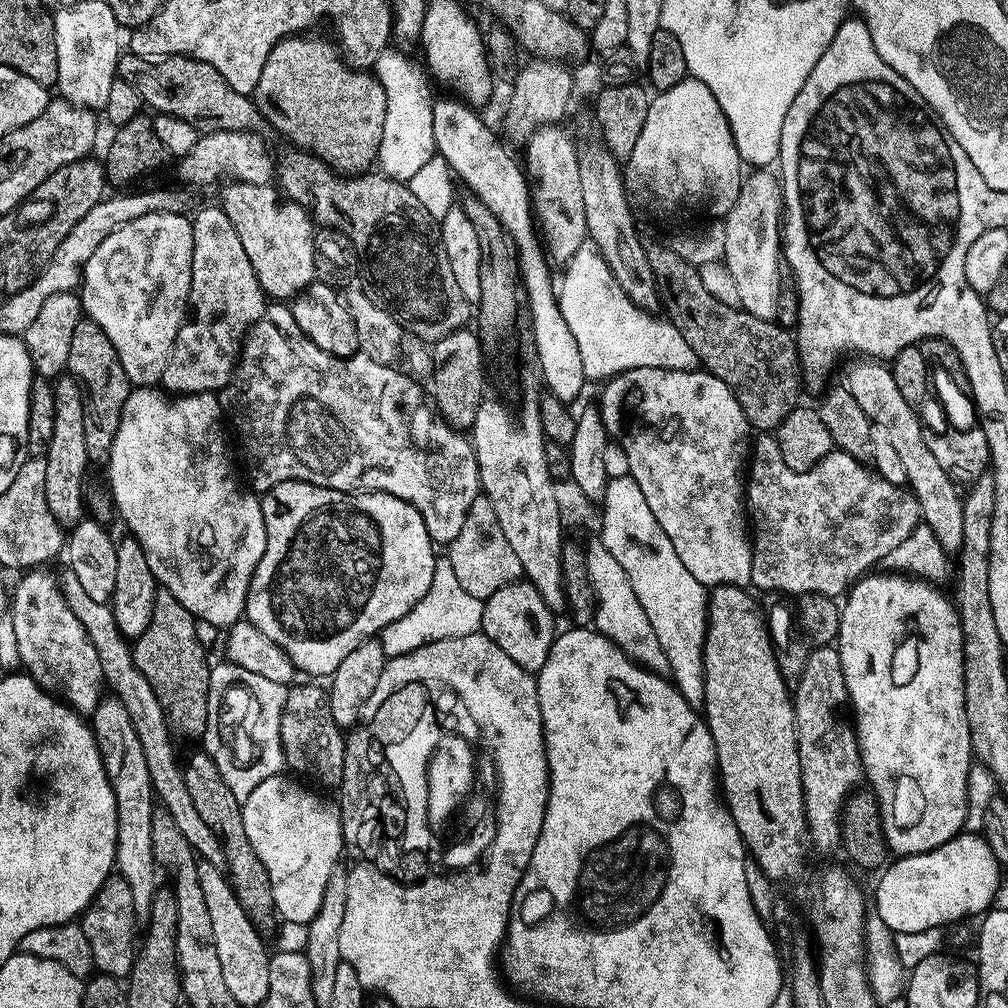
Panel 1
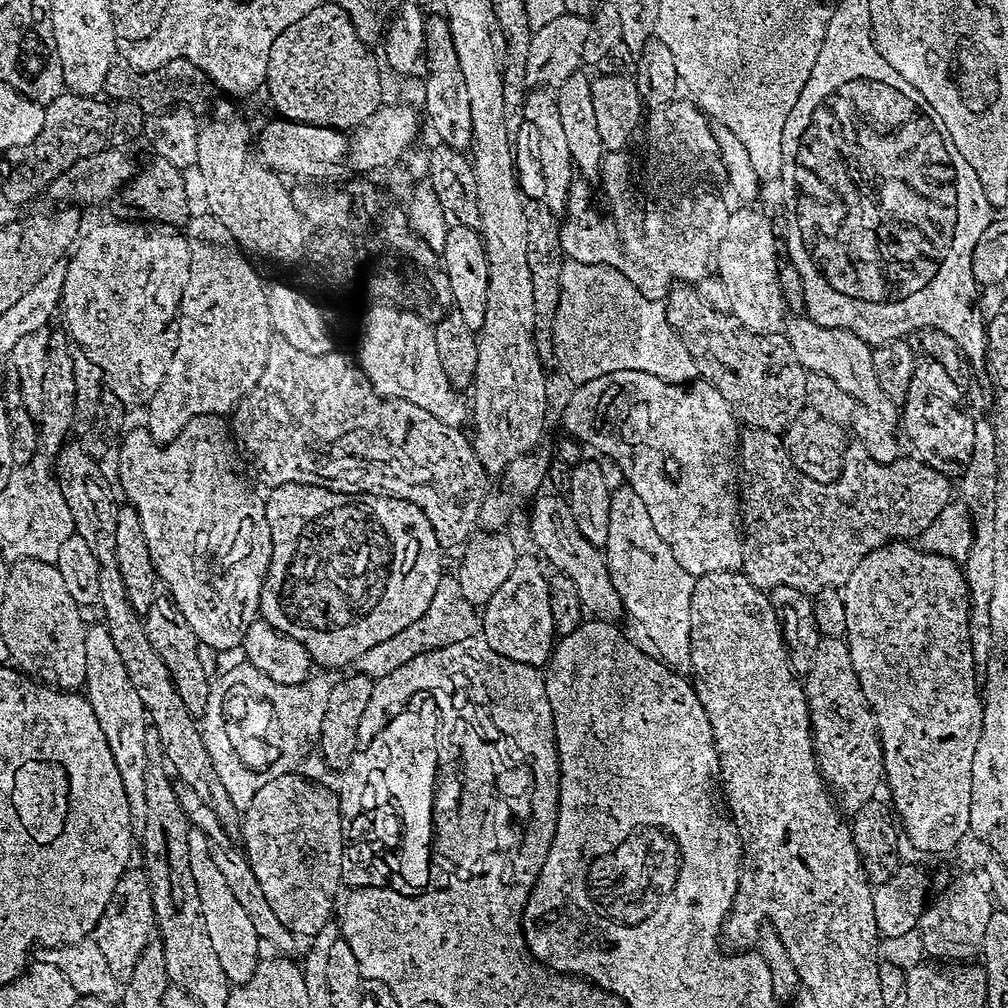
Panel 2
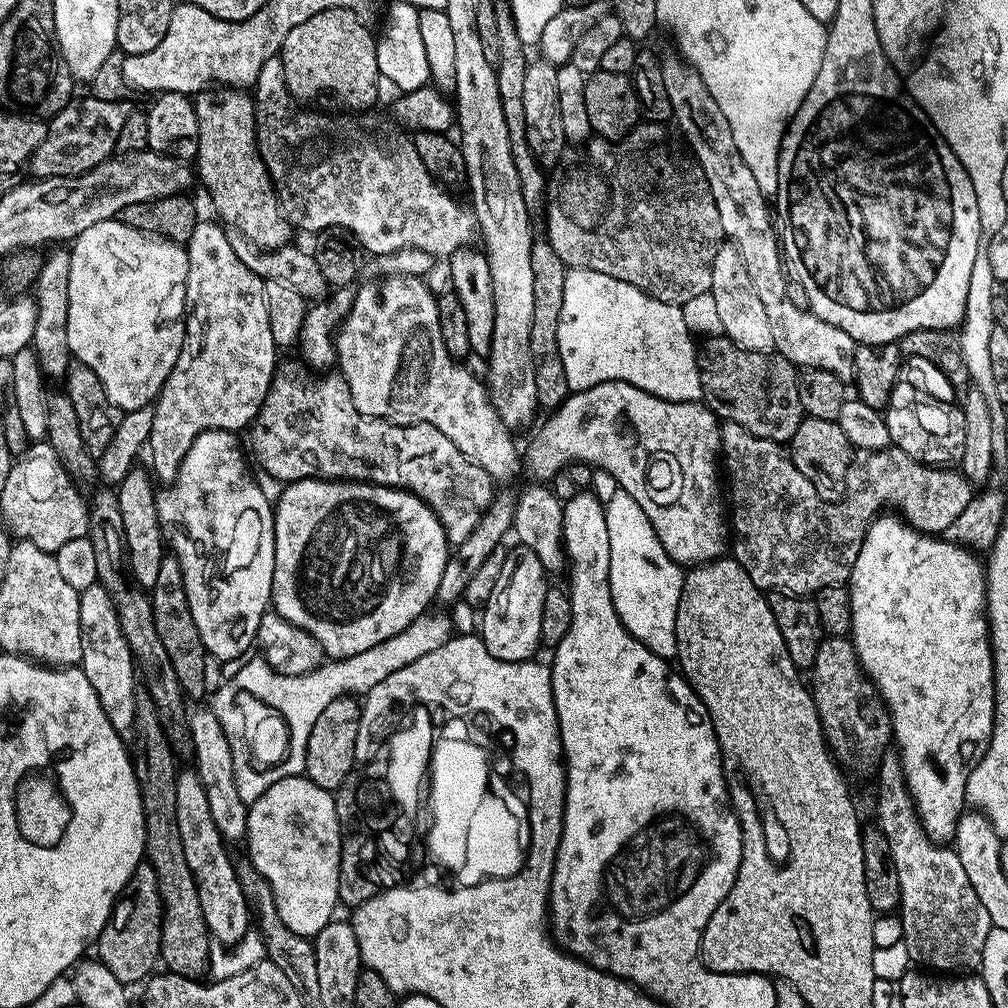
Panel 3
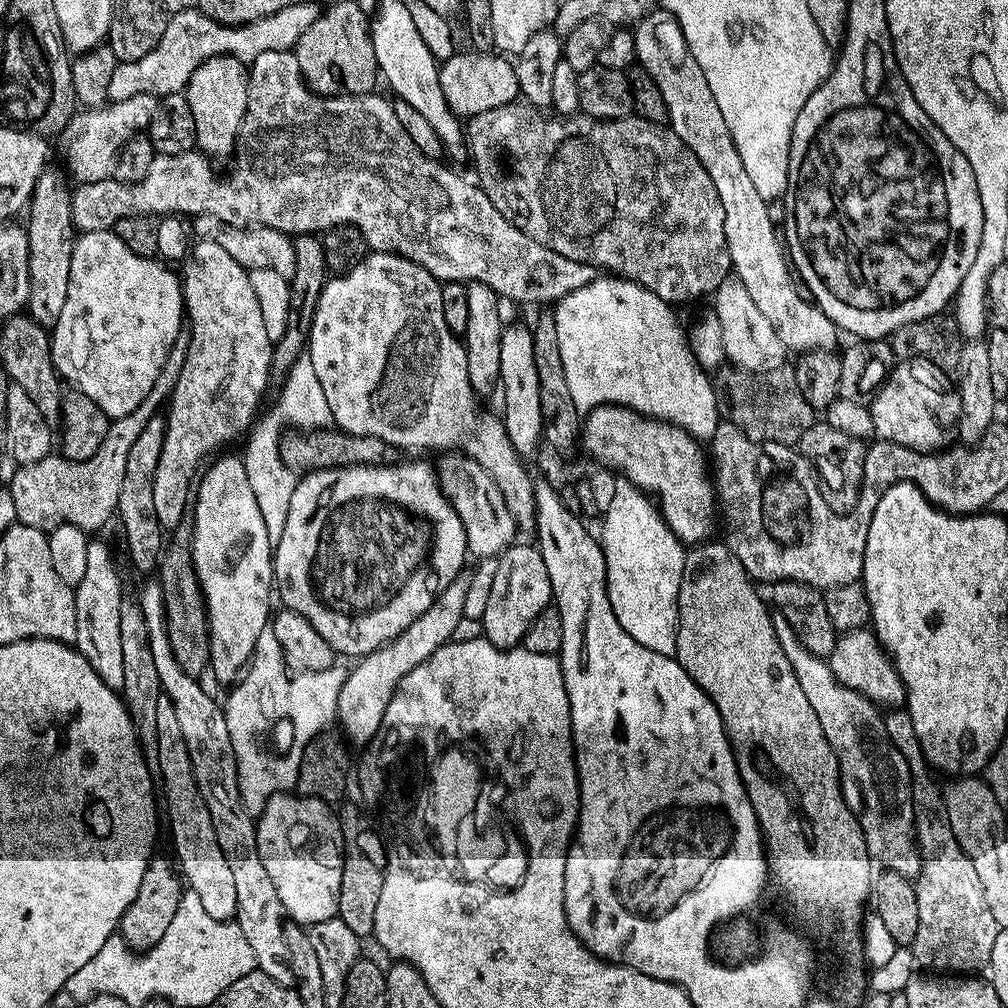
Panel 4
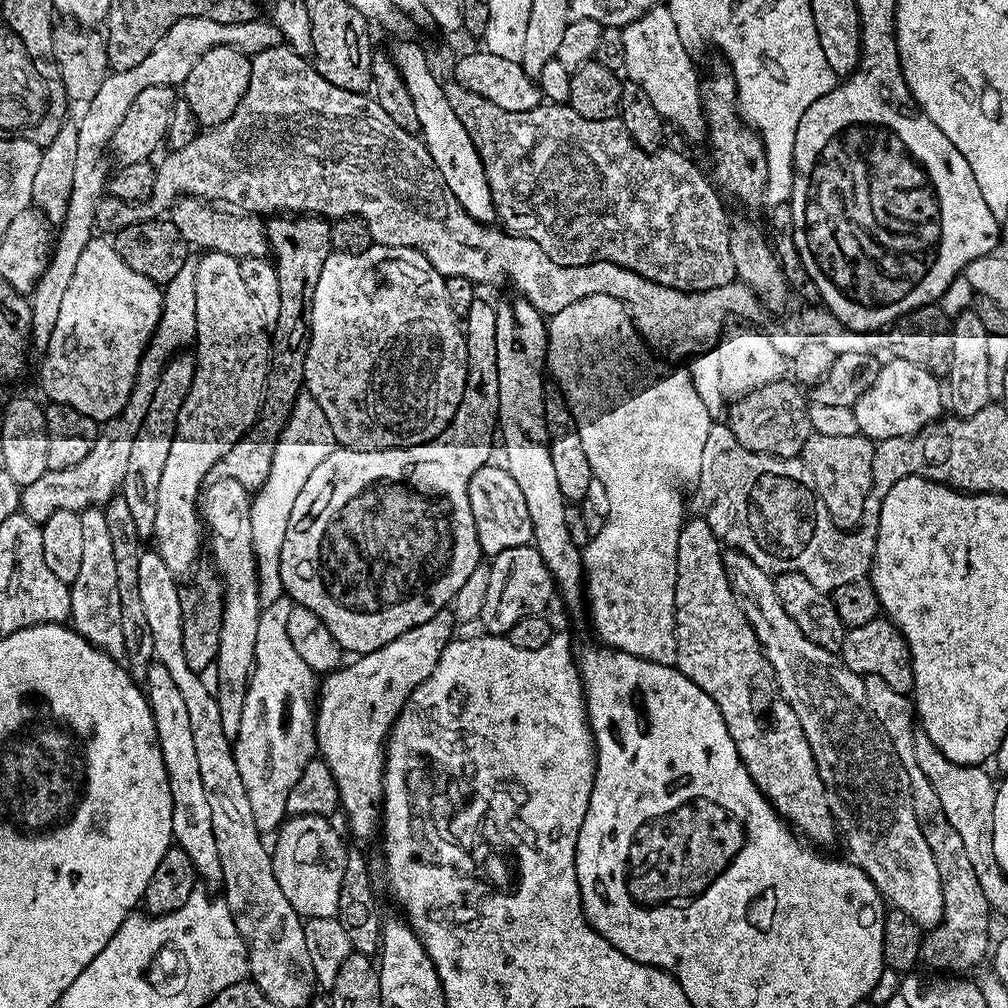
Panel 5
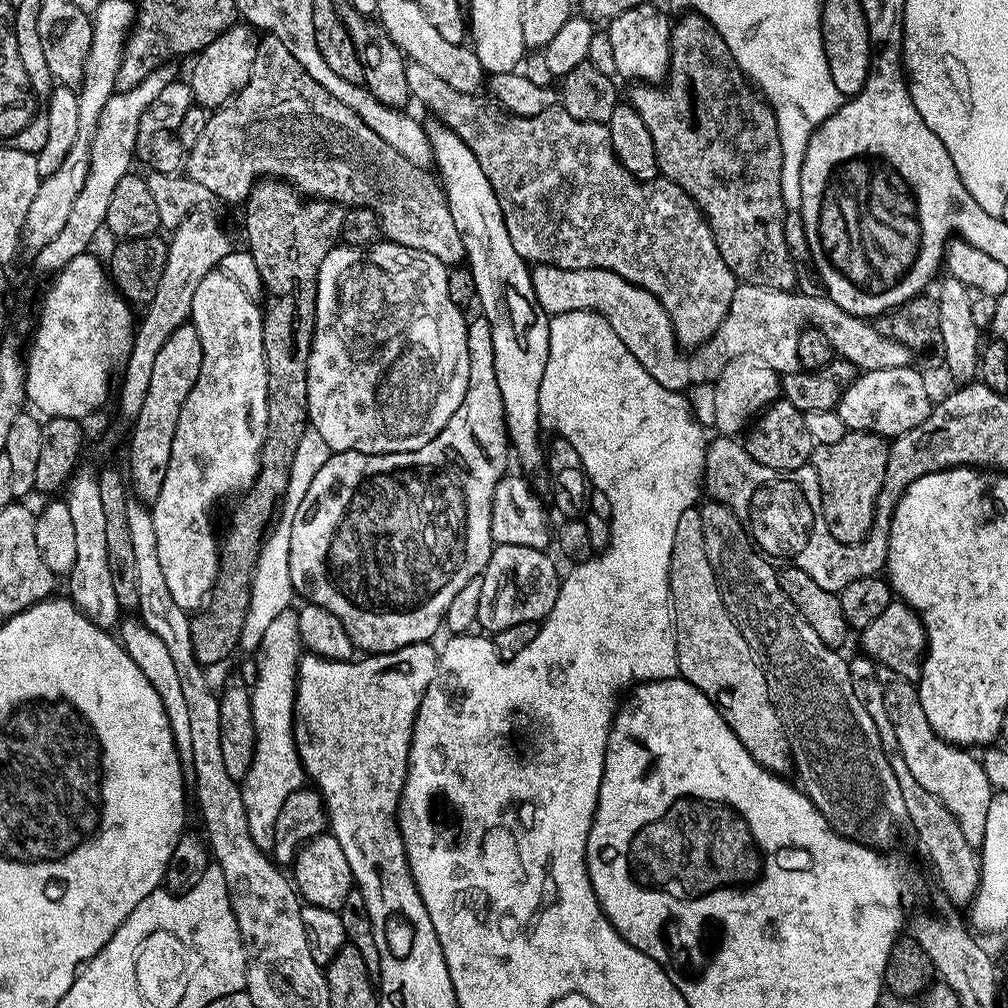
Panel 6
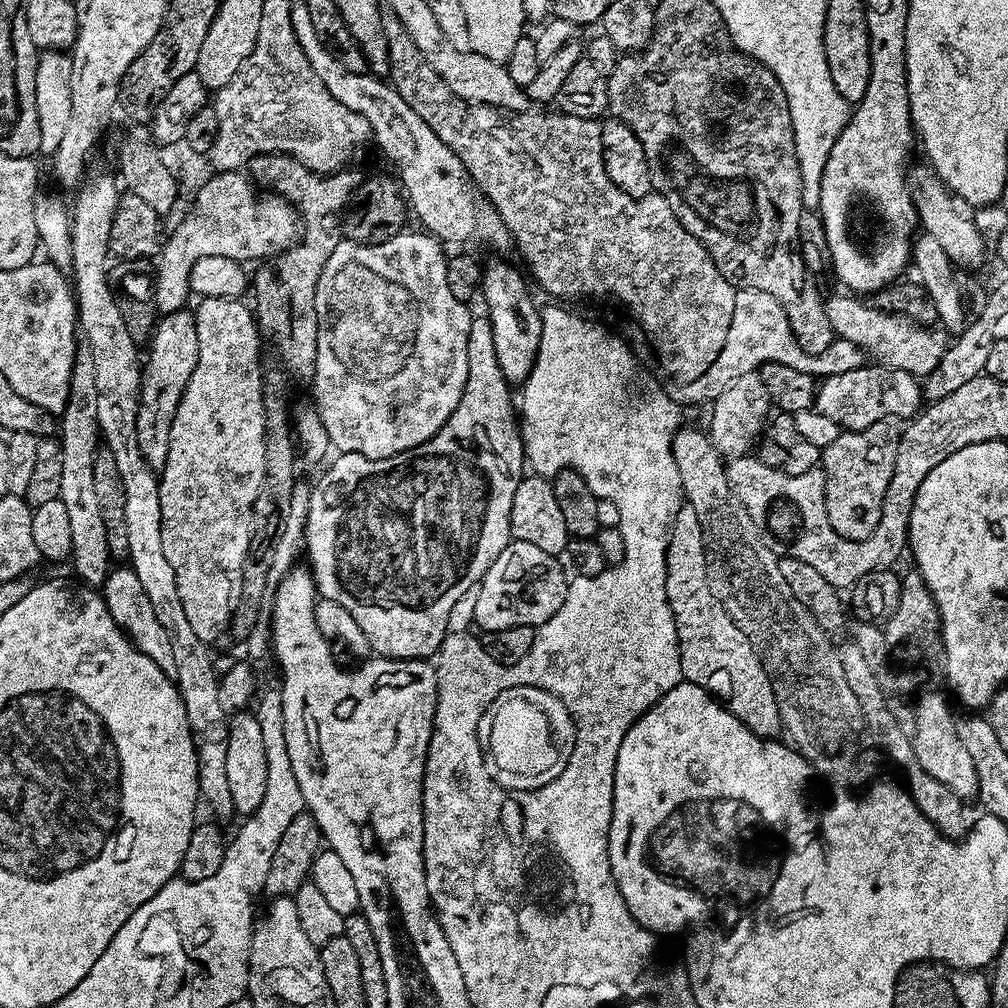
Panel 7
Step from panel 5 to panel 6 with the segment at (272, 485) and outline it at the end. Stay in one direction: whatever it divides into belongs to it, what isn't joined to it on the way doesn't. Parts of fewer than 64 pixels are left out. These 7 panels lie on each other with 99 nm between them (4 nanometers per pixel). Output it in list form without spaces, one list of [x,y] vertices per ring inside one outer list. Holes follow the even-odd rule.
[[[311,428],[305,429],[299,438],[294,460],[291,462],[287,490],[282,497],[277,519],[273,528],[265,535],[264,544],[252,571],[250,602],[247,606],[246,618],[243,620],[242,633],[239,635],[239,649],[242,652],[254,654],[262,642],[267,627],[271,625],[271,621],[293,603],[296,593],[293,590],[293,583],[290,582],[289,552],[294,515],[297,514],[302,499],[306,496],[310,483],[314,480],[314,475],[318,474],[318,470],[326,464],[330,456],[329,446],[323,441],[322,436]]]

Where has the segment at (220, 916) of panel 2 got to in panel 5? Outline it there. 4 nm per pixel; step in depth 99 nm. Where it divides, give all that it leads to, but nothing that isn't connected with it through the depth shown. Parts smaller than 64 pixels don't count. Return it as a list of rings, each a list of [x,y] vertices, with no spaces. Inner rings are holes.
[[[153,662],[142,681],[142,691],[148,698],[148,705],[156,727],[156,745],[160,748],[166,778],[170,786],[172,803],[172,839],[188,855],[196,875],[209,884],[209,889],[219,889],[223,882],[222,867],[218,860],[217,845],[214,843],[213,827],[210,824],[209,805],[205,799],[201,771],[198,770],[197,751],[194,750],[193,735],[190,732],[189,712],[185,701],[165,666]]]

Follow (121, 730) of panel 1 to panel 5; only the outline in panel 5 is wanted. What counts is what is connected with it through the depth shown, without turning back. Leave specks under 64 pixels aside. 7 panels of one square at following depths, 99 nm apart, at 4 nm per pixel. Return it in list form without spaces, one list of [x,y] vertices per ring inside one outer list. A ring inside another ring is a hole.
[[[103,507],[85,508],[80,513],[82,522],[82,563],[78,570],[78,578],[70,585],[70,606],[72,614],[70,617],[71,627],[81,636],[95,646],[103,648],[109,656],[116,658],[124,652],[122,642],[122,606],[118,602],[118,577],[114,567],[114,545],[110,538],[110,530],[106,526],[106,514]]]

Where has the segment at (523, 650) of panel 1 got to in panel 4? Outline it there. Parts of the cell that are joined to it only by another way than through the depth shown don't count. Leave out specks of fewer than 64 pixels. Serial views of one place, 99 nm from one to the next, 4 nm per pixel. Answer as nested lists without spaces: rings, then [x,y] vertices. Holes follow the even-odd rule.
[[[513,543],[504,549],[496,560],[496,573],[494,574],[494,586],[490,586],[490,599],[486,601],[486,614],[482,621],[484,627],[483,639],[495,648],[511,650],[521,643],[526,630],[542,614],[542,610],[553,603],[552,587],[550,586],[550,574],[546,570],[546,562],[542,558],[539,547],[528,544]]]

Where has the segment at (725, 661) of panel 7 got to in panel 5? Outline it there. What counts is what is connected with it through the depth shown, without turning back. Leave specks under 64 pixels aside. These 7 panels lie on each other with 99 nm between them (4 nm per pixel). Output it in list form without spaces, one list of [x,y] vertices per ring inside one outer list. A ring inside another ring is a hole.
[[[703,518],[685,519],[680,525],[678,554],[676,555],[676,662],[675,667],[694,686],[698,686],[718,706],[720,717],[726,722],[726,730],[732,739],[735,755],[758,786],[761,794],[805,841],[813,845],[837,843],[836,820],[828,805],[828,790],[818,774],[810,742],[800,725],[798,714],[782,698],[778,698],[776,678],[772,666],[760,650],[756,631],[744,617],[744,611],[736,602],[736,595],[728,586],[728,574],[724,570],[721,541],[710,530]]]

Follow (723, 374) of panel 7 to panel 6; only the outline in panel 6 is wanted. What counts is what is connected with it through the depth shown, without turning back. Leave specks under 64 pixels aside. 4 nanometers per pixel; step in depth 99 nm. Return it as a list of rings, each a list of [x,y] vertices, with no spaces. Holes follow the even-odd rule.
[[[549,264],[531,269],[536,301],[549,317],[567,312],[597,312],[610,322],[610,330],[626,342],[626,350],[642,362],[642,370],[666,390],[684,392],[691,384],[715,381],[721,370],[738,356],[756,356],[778,373],[801,371],[796,353],[797,333],[792,332],[792,312],[788,309],[789,293],[783,288],[763,288],[744,282],[734,290],[734,298],[720,329],[708,343],[691,355],[676,343],[670,318],[662,302],[637,284],[601,268],[566,270]]]

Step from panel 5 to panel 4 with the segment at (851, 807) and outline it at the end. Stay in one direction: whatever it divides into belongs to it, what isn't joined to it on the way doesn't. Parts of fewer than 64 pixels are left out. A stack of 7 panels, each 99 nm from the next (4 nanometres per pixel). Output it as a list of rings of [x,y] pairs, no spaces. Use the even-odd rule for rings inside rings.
[[[776,618],[772,625],[802,686],[802,694],[806,694],[814,714],[818,714],[822,734],[826,734],[826,742],[830,742],[834,750],[840,767],[840,788],[844,792],[844,801],[858,813],[869,853],[879,863],[881,860],[885,869],[915,873],[919,867],[919,857],[912,823],[912,775],[906,766],[906,758],[902,758],[886,734],[881,709],[860,692],[839,684],[827,659],[807,652],[786,621]]]

